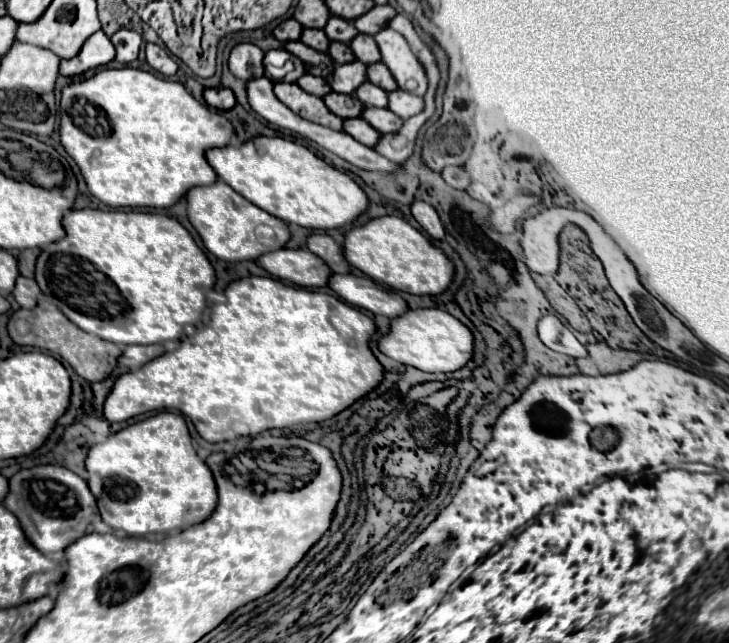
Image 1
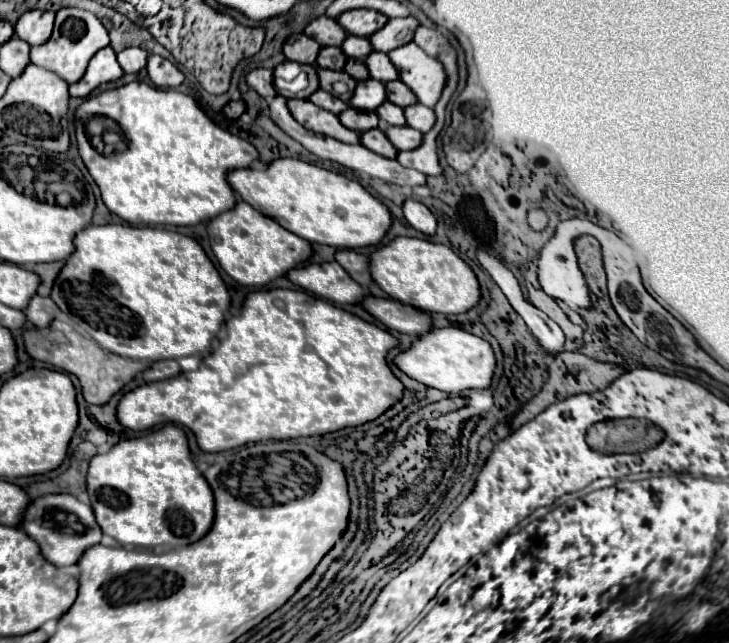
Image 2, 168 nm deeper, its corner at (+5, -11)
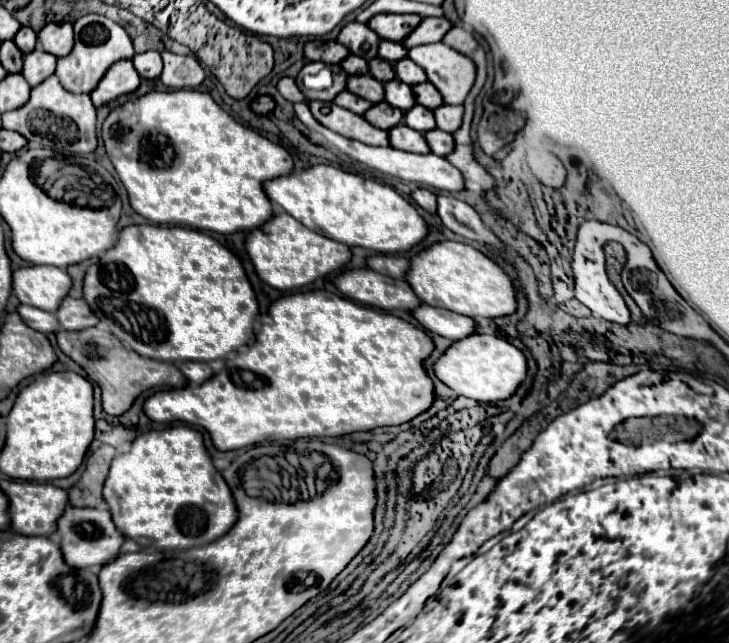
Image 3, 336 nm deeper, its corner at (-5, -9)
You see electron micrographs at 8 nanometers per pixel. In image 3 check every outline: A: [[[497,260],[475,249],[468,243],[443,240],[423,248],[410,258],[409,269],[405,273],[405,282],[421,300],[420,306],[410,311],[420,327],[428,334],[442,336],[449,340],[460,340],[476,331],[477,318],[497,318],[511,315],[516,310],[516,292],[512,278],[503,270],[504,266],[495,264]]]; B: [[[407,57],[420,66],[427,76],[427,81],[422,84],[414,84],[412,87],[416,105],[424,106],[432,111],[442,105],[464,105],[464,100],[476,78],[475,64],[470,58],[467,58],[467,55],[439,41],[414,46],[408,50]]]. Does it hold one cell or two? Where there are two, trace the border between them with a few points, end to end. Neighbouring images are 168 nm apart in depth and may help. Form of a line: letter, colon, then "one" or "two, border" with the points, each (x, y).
A: two, border (422, 304), (428, 303), (432, 306), (444, 307), (474, 319)
B: two, border (427, 81), (436, 89), (443, 104)

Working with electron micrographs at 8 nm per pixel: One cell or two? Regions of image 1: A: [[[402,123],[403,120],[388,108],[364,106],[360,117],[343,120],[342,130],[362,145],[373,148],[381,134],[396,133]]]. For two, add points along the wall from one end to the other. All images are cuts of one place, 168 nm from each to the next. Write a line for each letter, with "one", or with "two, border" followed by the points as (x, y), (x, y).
A: two, border (360, 117), (371, 126), (381, 133)

